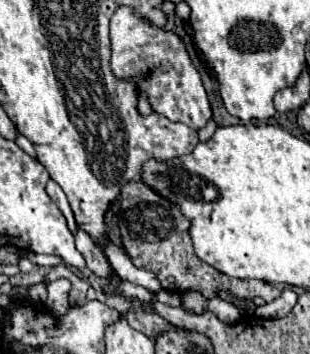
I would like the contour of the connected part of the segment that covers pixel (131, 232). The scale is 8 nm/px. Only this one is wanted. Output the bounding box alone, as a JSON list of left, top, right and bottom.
[117,180,279,302]

